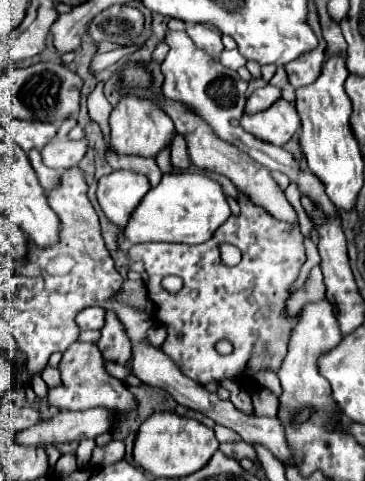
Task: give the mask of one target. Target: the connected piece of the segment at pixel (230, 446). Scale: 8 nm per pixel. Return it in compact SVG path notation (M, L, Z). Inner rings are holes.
M242 441L240 443L222 443L220 445L220 451L224 451L224 455L228 455L228 457L232 457L236 461L240 461L244 457L248 457L252 461L258 461L254 449L248 443L242 443Z

